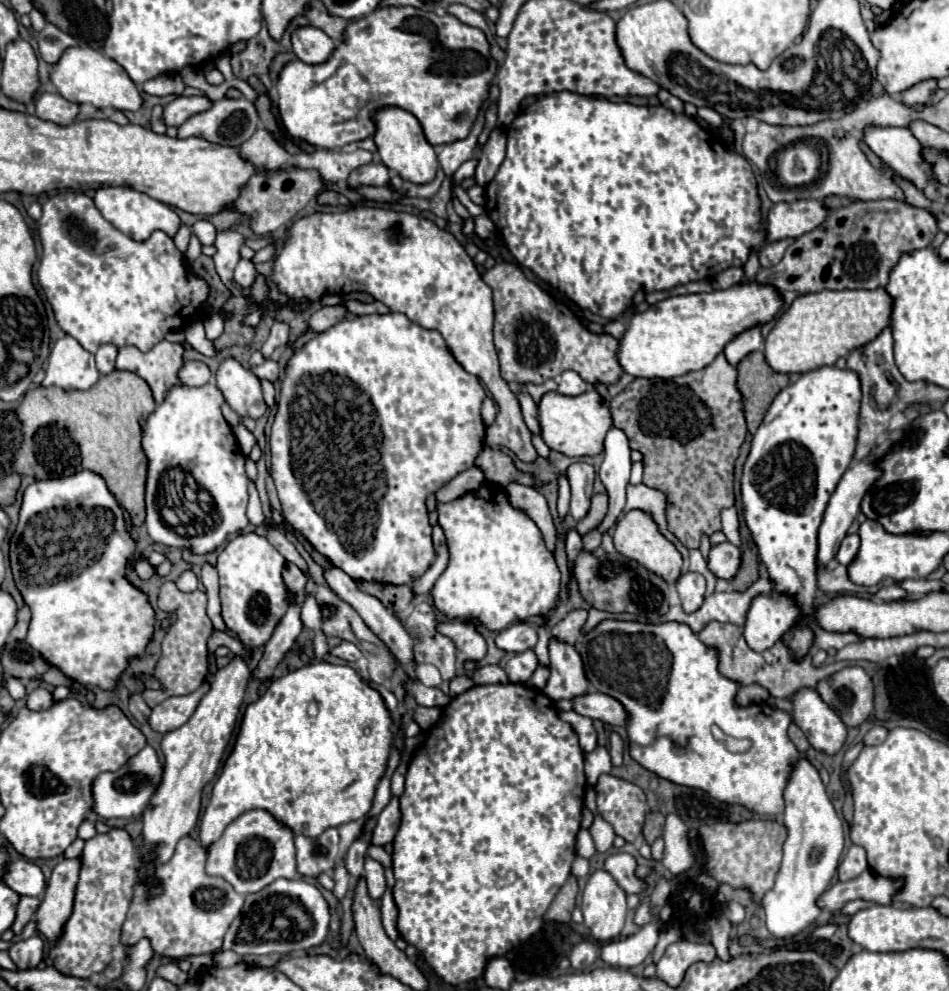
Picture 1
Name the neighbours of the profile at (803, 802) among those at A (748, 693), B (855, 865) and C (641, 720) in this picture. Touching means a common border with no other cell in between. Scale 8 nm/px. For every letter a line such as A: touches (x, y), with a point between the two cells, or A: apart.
A: apart
B: touches (838, 864)
C: touches (783, 798)

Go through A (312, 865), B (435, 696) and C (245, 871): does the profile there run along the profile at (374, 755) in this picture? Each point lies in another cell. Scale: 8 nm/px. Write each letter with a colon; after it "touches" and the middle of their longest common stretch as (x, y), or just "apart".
A: touches (316, 836)
B: apart
C: touches (252, 810)

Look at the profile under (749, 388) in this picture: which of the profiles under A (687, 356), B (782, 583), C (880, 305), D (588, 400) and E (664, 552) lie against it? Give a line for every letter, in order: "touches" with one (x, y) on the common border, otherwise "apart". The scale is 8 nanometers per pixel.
A: apart
B: touches (769, 407)
C: touches (771, 366)
D: apart
E: apart

